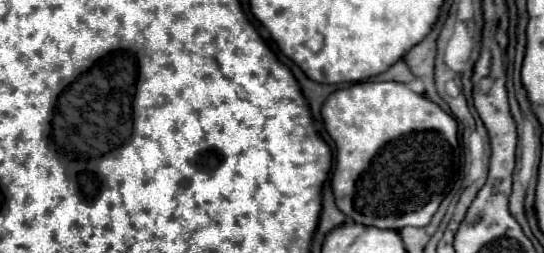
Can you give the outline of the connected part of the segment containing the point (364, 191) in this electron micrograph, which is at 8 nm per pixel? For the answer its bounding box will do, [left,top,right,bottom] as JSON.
[321,81,459,231]

